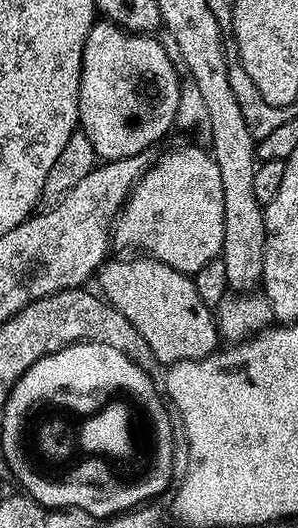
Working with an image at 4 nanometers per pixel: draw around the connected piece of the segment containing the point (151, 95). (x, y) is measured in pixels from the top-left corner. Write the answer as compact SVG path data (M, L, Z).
M105 19L95 20L88 31L82 52L78 124L92 143L95 158L103 162L153 150L153 145L175 128L182 82L174 70L175 58L166 54L156 38L129 33Z

